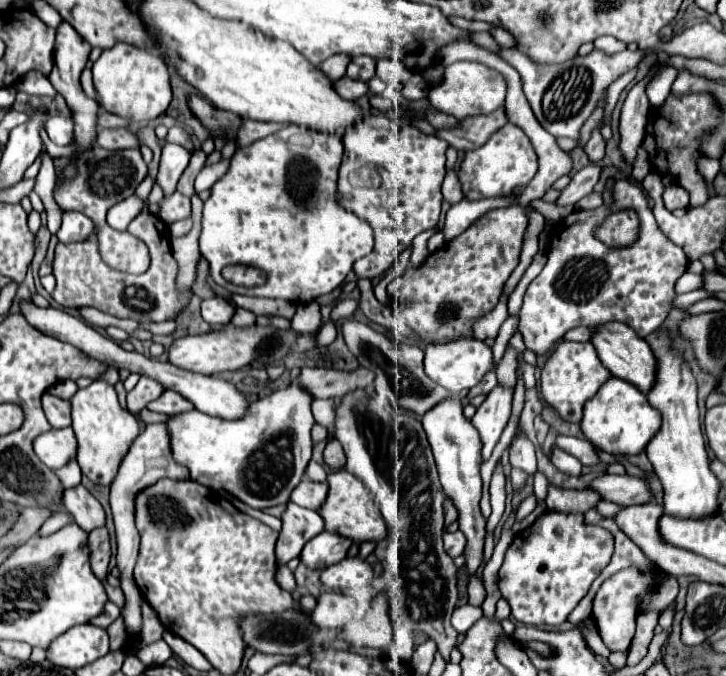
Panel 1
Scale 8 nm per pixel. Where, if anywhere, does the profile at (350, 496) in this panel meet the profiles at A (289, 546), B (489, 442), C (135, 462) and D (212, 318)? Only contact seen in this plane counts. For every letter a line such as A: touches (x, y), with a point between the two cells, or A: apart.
A: touches (322, 519)
B: apart
C: apart
D: apart

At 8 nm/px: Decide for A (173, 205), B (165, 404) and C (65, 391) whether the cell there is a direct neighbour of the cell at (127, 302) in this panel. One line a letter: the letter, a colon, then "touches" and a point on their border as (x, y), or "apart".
A: touches (162, 220)
B: apart
C: apart

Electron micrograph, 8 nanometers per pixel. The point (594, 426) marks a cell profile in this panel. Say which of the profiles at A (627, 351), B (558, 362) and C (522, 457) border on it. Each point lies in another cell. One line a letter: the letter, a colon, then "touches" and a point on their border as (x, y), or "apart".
A: touches (629, 382)
B: touches (592, 397)
C: apart

